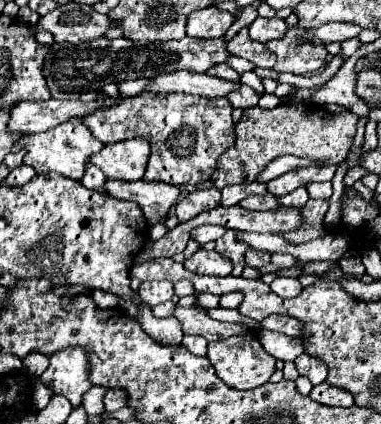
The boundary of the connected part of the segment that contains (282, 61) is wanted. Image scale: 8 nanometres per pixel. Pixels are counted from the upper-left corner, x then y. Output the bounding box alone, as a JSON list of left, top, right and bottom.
[267,27,325,75]

